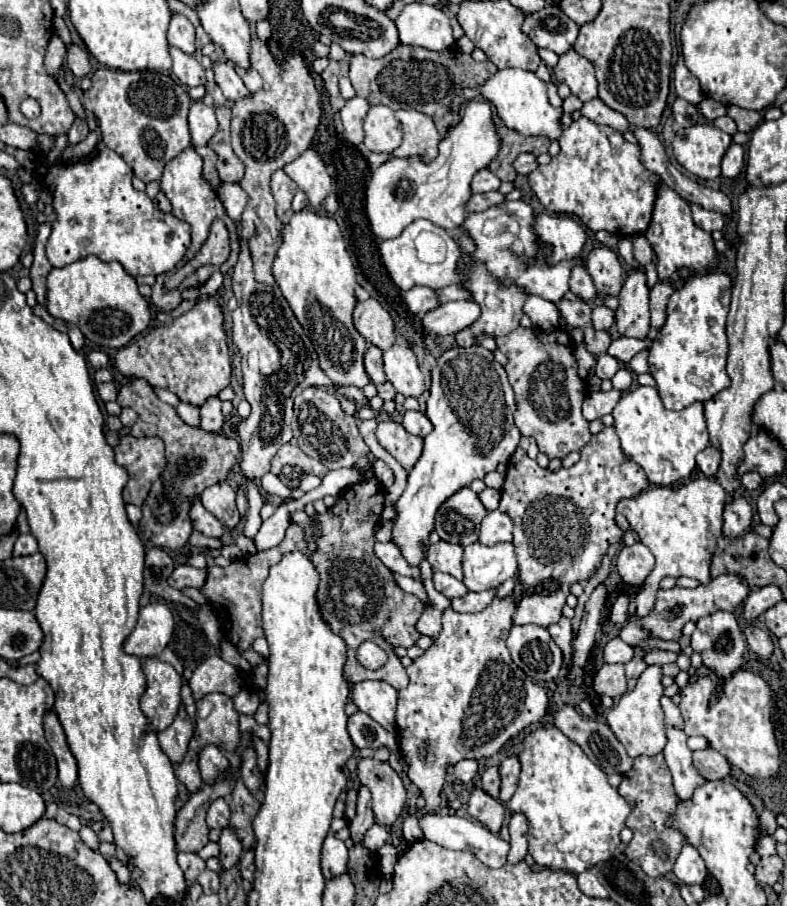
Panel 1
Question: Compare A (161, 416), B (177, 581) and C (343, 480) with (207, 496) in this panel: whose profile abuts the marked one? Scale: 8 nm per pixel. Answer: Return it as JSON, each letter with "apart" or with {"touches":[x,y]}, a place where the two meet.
{"A":{"touches":[211,485]},"B":"apart","C":"apart"}

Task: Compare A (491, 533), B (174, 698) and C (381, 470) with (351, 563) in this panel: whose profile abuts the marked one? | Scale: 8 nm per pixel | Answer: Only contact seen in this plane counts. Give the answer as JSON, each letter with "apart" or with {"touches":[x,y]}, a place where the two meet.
{"A":"apart","B":"apart","C":{"touches":[378,481]}}

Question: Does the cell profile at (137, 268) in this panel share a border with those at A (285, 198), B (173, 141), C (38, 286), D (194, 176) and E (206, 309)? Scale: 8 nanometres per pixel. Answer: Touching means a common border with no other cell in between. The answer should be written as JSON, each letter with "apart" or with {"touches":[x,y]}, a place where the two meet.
{"A":"apart","B":{"touches":[119,155]},"C":{"touches":[45,246]},"D":{"touches":[189,233]},"E":"apart"}

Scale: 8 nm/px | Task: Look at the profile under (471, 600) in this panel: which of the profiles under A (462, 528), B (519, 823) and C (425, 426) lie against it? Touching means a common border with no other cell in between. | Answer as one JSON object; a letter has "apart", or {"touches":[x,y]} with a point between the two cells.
{"A":"apart","B":"apart","C":"apart"}

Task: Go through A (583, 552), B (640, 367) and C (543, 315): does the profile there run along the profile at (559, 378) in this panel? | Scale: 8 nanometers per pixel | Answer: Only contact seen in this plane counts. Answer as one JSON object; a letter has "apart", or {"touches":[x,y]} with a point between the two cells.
{"A":{"touches":[586,443]},"B":"apart","C":{"touches":[544,330]}}

